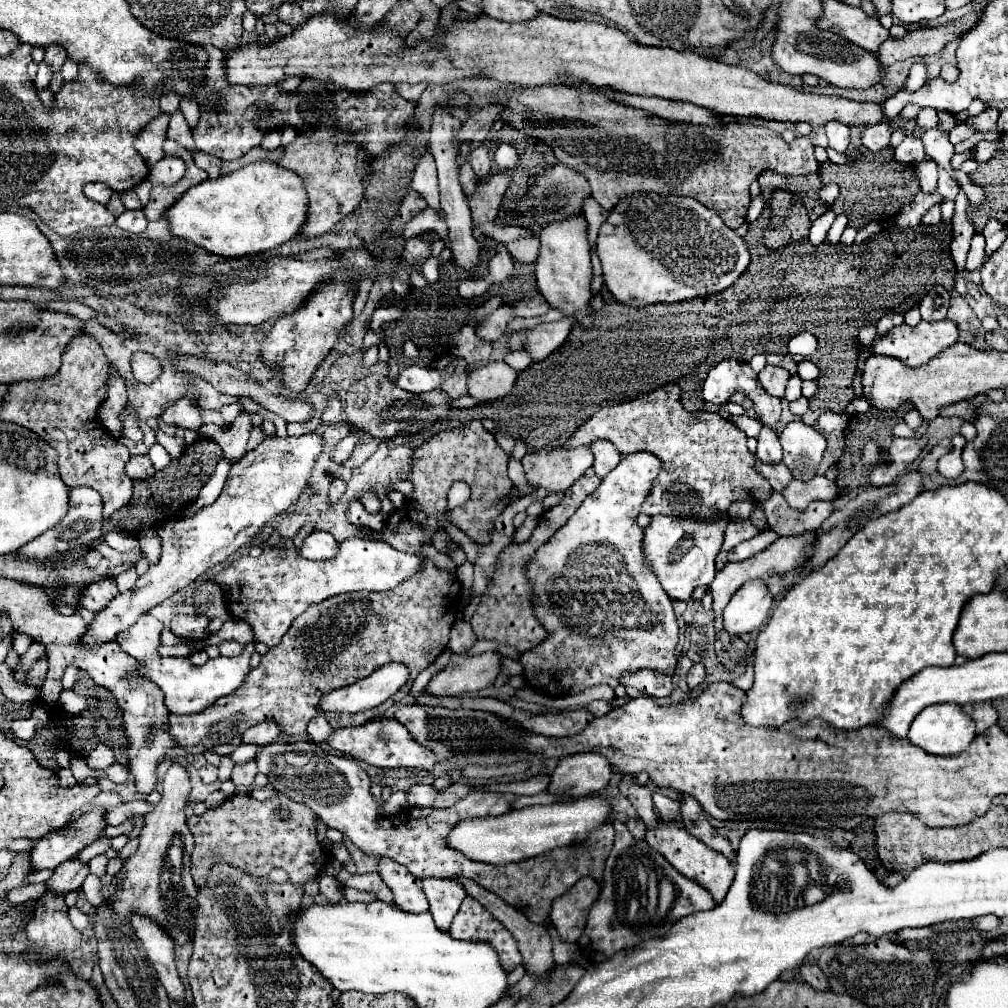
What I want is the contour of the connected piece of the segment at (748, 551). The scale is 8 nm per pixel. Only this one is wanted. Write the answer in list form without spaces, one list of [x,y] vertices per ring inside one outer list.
[[[763,531],[763,533],[755,535],[755,537],[739,543],[737,547],[733,547],[731,553],[729,553],[729,561],[745,561],[747,557],[751,557],[751,555],[767,549],[767,545],[773,543],[777,537],[779,535],[775,531]]]

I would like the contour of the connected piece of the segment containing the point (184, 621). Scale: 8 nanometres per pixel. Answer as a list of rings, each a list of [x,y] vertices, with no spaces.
[[[175,615],[171,621],[171,631],[179,637],[193,637],[197,639],[205,639],[207,633],[207,623],[209,617],[193,617],[193,615]]]

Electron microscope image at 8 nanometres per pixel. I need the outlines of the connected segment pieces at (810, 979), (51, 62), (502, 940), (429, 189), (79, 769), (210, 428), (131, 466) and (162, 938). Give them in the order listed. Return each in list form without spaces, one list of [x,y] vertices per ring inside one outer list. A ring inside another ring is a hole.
[[[805,963],[805,965],[801,965],[799,973],[801,973],[801,977],[803,977],[811,987],[815,987],[815,989],[827,989],[827,987],[829,987],[829,983],[825,981],[825,975],[821,973],[819,965],[815,965],[815,963]]]
[[[49,45],[45,49],[45,63],[51,71],[61,71],[65,59],[67,59],[67,53],[65,49],[61,49],[61,45]]]
[[[465,897],[453,923],[451,937],[459,941],[487,941],[499,953],[499,963],[505,971],[521,965],[521,953],[513,935],[485,909],[479,901]]]
[[[425,153],[417,157],[415,169],[415,191],[435,209],[439,209],[439,187],[437,187],[437,169],[433,163],[433,155]]]
[[[72,757],[70,759],[71,763],[71,771],[73,775],[75,775],[75,779],[85,779],[87,777],[94,777],[96,779],[106,778],[105,770],[93,770],[87,766],[85,763],[85,759],[81,759],[80,757]]]
[[[241,413],[231,425],[231,429],[227,427],[227,429],[218,430],[218,426],[214,424],[204,424],[198,430],[198,436],[206,435],[207,438],[215,439],[215,442],[223,449],[223,459],[229,463],[237,463],[247,453],[251,427],[253,427],[251,413]]]
[[[139,455],[139,457],[131,457],[127,467],[125,467],[125,473],[131,477],[131,479],[147,479],[155,473],[151,461],[147,455]]]
[[[133,913],[131,925],[135,927],[137,937],[141,939],[149,961],[153,963],[161,985],[167,989],[169,997],[177,1003],[185,1003],[185,987],[175,969],[175,943],[173,939],[159,927],[157,921]]]

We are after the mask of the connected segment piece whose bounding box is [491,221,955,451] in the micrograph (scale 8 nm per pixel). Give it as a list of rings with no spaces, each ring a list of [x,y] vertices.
[[[941,221],[937,227],[917,225],[901,231],[881,231],[881,235],[873,235],[865,243],[853,243],[851,247],[841,243],[823,243],[815,247],[809,239],[791,241],[781,249],[769,249],[769,245],[757,243],[757,247],[749,247],[749,267],[729,289],[707,297],[649,305],[641,309],[617,303],[615,299],[609,301],[613,295],[603,285],[601,295],[607,303],[601,311],[593,313],[595,327],[581,329],[581,325],[573,325],[561,349],[553,351],[545,361],[519,373],[511,395],[493,401],[497,405],[491,405],[491,409],[495,407],[495,411],[491,411],[491,419],[495,419],[501,431],[509,433],[513,439],[523,439],[529,451],[533,451],[565,445],[575,429],[591,419],[601,407],[631,401],[667,383],[681,385],[681,403],[687,411],[701,411],[705,405],[701,397],[701,385],[717,361],[723,361],[725,357],[749,361],[757,353],[787,353],[789,339],[801,331],[809,331],[817,339],[817,351],[809,359],[819,367],[819,377],[817,391],[809,399],[809,409],[829,409],[843,413],[847,403],[855,399],[853,353],[847,353],[849,341],[857,337],[861,327],[879,321],[891,309],[893,313],[905,313],[913,309],[925,297],[925,293],[933,289],[933,285],[945,285],[945,289],[951,291],[955,285],[955,269],[951,269],[949,251],[951,241],[953,229],[947,229],[947,225]]]

